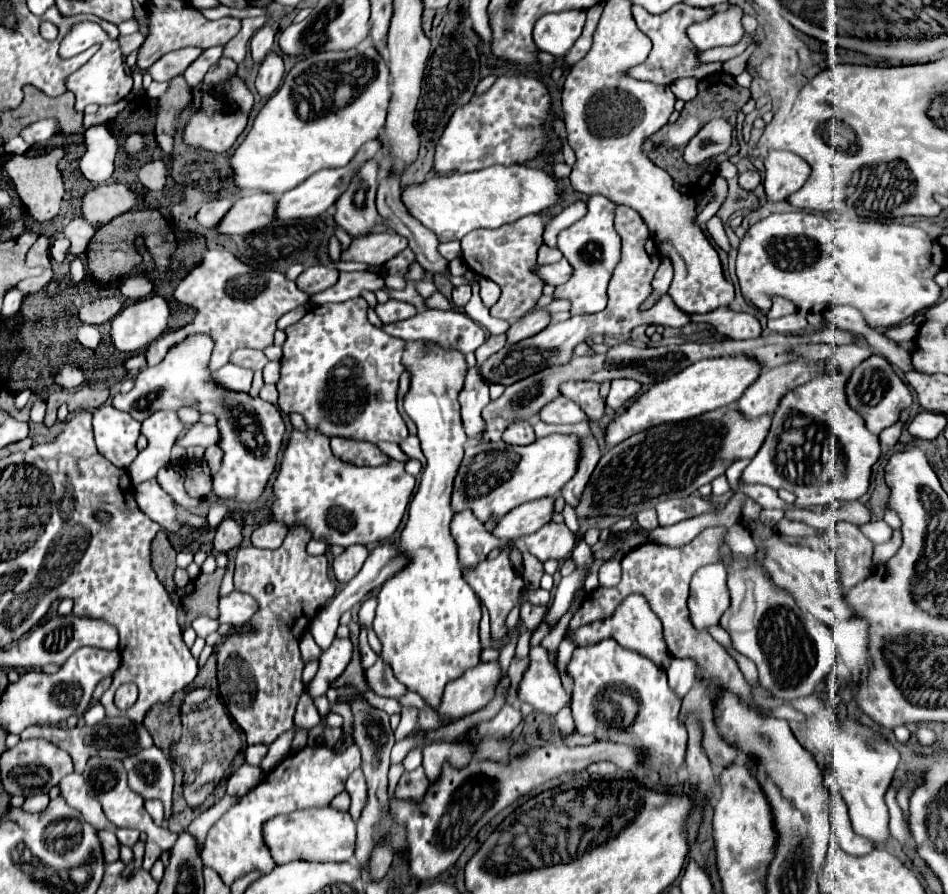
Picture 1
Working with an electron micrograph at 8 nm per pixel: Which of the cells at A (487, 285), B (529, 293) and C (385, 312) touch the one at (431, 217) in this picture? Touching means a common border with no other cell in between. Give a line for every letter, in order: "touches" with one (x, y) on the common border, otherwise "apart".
A: apart
B: touches (502, 225)
C: apart

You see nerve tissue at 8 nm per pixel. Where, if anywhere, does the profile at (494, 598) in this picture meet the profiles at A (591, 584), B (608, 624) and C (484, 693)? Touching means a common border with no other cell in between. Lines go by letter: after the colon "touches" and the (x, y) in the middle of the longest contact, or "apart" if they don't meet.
A: apart
B: apart
C: apart

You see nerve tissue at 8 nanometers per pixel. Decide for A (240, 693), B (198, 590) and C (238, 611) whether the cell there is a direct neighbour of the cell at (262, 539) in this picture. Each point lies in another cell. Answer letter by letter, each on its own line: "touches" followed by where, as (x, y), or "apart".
A: touches (273, 549)
B: apart
C: apart

